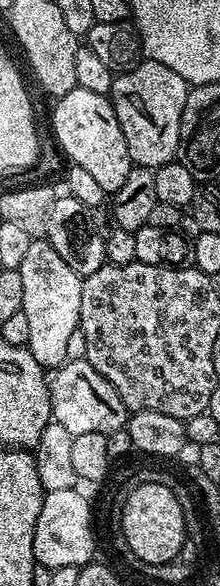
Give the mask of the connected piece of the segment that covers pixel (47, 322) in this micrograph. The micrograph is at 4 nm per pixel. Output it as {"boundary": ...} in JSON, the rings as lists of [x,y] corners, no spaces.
{"boundary":[[[33,239],[29,243],[29,251],[25,251],[25,259],[21,259],[18,267],[23,281],[25,299],[23,300],[23,313],[29,318],[29,343],[27,350],[37,359],[37,363],[43,365],[44,370],[51,371],[68,360],[65,347],[69,344],[69,335],[79,327],[79,316],[81,315],[81,287],[83,278],[53,251],[53,247],[45,239]]]}

